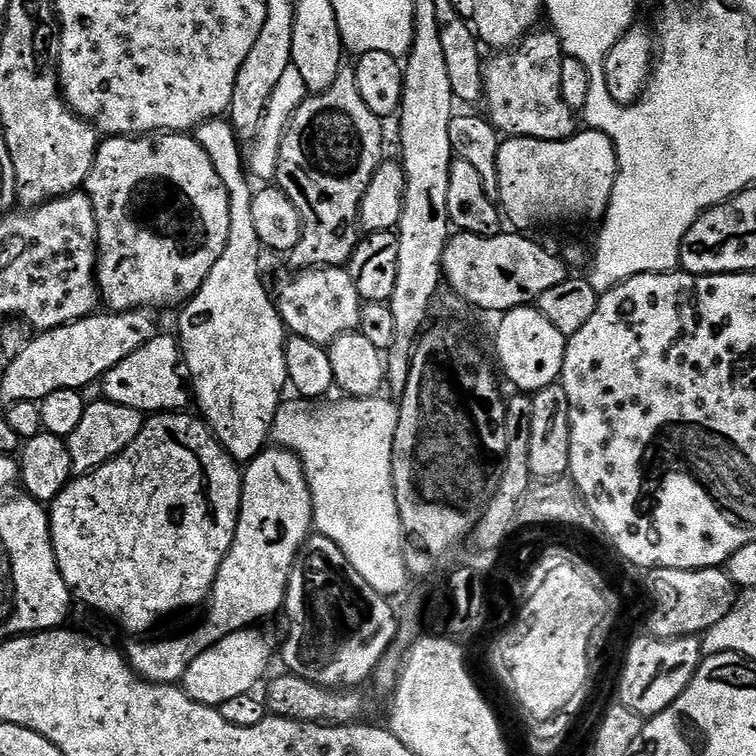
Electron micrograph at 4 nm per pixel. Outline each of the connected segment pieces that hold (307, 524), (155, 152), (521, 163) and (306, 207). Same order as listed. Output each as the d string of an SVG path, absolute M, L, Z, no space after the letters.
M268 446L260 455L247 461L242 479L244 485L236 537L218 570L216 583L212 585L212 609L208 617L185 636L176 636L173 640L132 642L126 648L128 665L151 684L183 681L190 662L194 662L198 654L210 650L210 646L222 642L222 638L251 629L259 620L283 609L296 556L314 528L312 495L304 473L304 463L287 448Z
M158 132L142 136L113 136L105 139L103 143L101 143L100 149L96 151L96 161L90 170L87 182L84 183L83 191L87 192L88 196L92 200L94 214L96 215L96 241L98 243L98 255L96 257L96 283L99 287L103 303L113 312L148 310L153 307L151 304L183 305L196 295L196 292L206 282L206 278L210 274L210 270L214 270L214 262L218 262L218 258L222 258L222 250L226 250L226 238L230 234L230 202L228 201L228 191L226 190L226 186L222 186L222 178L218 176L218 170L214 170L214 162L206 156L206 150L202 150L202 146L198 146L198 142L191 135L181 134L179 132Z
M580 130L565 140L509 136L501 139L498 150L498 207L516 230L579 220L600 222L608 212L619 169L614 142L601 132Z
M342 70L338 74L338 78L334 78L334 86L330 86L330 90L318 92L307 97L309 100L301 99L296 105L296 111L292 114L292 119L288 122L288 127L284 133L284 140L280 143L280 157L278 158L278 166L276 167L275 183L290 198L290 202L294 202L294 206L298 210L298 214L304 223L302 230L302 238L298 242L298 246L294 246L292 252L287 253L286 260L289 260L296 270L305 268L339 268L347 265L352 259L357 244L362 239L362 229L360 227L360 203L366 194L366 190L370 186L370 182L374 178L374 174L380 169L381 164L385 163L384 156L384 128L381 117L374 114L374 110L370 110L370 106L366 106L366 102L362 102L362 94L358 94L358 82L356 81L356 73L352 70Z

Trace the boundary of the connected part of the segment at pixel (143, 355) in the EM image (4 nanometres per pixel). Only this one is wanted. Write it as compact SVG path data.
M158 334L146 346L134 350L130 358L122 358L102 378L103 384L103 399L145 414L176 414L190 404L190 384L182 367L180 341L175 335Z

